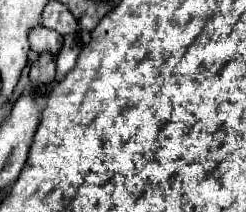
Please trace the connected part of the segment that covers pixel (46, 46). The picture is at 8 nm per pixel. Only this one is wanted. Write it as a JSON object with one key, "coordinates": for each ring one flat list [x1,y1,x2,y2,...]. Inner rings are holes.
{"coordinates":[[46,26,32,28,28,40,30,40,30,48,34,52,52,52,52,54,58,54,58,50,62,48,62,42,64,42,64,38,58,32,54,32]]}

